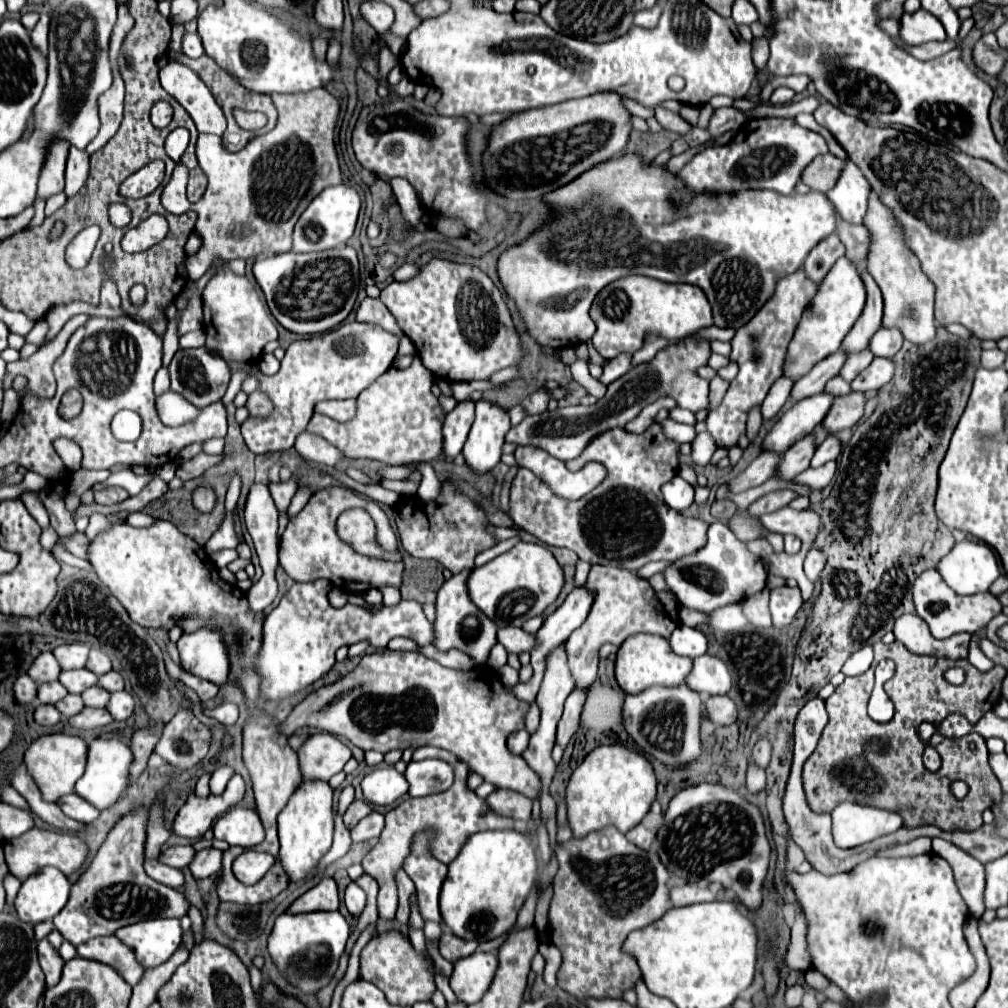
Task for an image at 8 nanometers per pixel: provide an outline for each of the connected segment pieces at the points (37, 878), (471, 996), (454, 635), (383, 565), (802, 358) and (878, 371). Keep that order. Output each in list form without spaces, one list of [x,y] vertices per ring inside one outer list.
[[[43,868],[29,876],[15,898],[17,916],[27,924],[53,920],[69,900],[71,882],[57,868]]]
[[[477,950],[471,956],[465,956],[455,962],[449,984],[463,1004],[473,1004],[479,998],[483,998],[489,990],[497,966],[499,960],[493,952]]]
[[[459,572],[455,576],[451,576],[449,580],[445,580],[445,584],[439,588],[437,592],[437,602],[435,602],[435,622],[433,622],[433,646],[439,652],[447,652],[451,648],[465,652],[475,666],[483,666],[487,664],[489,652],[493,648],[493,644],[497,644],[497,626],[485,616],[481,614],[481,610],[477,610],[473,606],[473,602],[467,596],[467,588],[465,588],[465,580],[467,580],[469,572]]]
[[[327,488],[311,496],[307,506],[289,522],[287,530],[281,536],[279,544],[279,564],[283,570],[295,580],[295,582],[315,582],[319,578],[331,580],[339,578],[345,582],[357,582],[365,588],[381,588],[381,586],[399,586],[401,584],[401,572],[403,562],[385,562],[377,558],[365,558],[361,554],[355,554],[339,536],[335,534],[335,520],[341,512],[349,508],[363,508],[373,518],[377,528],[377,544],[383,544],[383,550],[395,552],[399,542],[393,532],[389,516],[377,506],[377,502],[367,500],[363,496],[357,496],[355,492],[347,488]]]
[[[845,256],[839,258],[835,262],[835,266],[829,270],[829,274],[825,276],[825,280],[821,282],[811,306],[805,310],[801,324],[797,326],[797,332],[789,344],[789,356],[785,362],[785,376],[799,380],[819,360],[837,352],[845,334],[853,328],[853,324],[861,316],[865,302],[867,302],[867,290],[865,290],[865,284],[863,284],[859,270],[855,268],[855,264],[849,258],[845,258]]]
[[[875,358],[867,370],[863,370],[853,382],[851,390],[859,392],[869,392],[869,390],[879,390],[893,378],[893,360],[891,358]]]

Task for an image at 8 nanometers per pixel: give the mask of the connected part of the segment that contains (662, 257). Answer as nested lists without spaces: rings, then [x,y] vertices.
[[[627,154],[627,156],[621,156],[621,158],[613,158],[609,162],[603,162],[591,170],[587,170],[585,174],[581,174],[579,178],[575,178],[573,182],[553,190],[553,194],[545,196],[545,200],[553,202],[555,206],[563,208],[561,216],[543,226],[541,230],[537,230],[527,242],[519,244],[519,246],[513,246],[509,248],[507,252],[503,252],[499,256],[499,278],[507,290],[507,294],[515,300],[521,316],[525,318],[525,324],[529,328],[529,334],[543,346],[549,346],[553,350],[559,350],[559,348],[567,348],[567,346],[575,346],[575,344],[581,344],[581,342],[589,342],[591,336],[595,334],[595,322],[591,320],[589,316],[589,308],[595,300],[595,296],[613,280],[617,278],[625,278],[625,276],[631,276],[631,274],[639,274],[639,276],[649,276],[649,278],[655,278],[655,280],[661,280],[661,282],[685,282],[685,284],[695,284],[699,286],[705,296],[709,298],[711,306],[713,306],[713,318],[715,318],[715,326],[721,326],[721,328],[741,328],[745,326],[745,322],[749,322],[749,318],[753,318],[753,314],[757,314],[757,310],[761,310],[761,306],[773,296],[773,290],[775,290],[775,284],[779,278],[783,276],[789,276],[793,272],[797,272],[805,258],[809,256],[809,250],[813,250],[813,246],[817,246],[817,242],[821,242],[821,238],[827,238],[829,234],[833,234],[837,230],[837,220],[835,220],[835,206],[833,202],[821,194],[821,192],[809,192],[805,196],[801,194],[791,194],[791,196],[781,196],[777,192],[769,192],[769,190],[745,190],[745,192],[737,192],[733,196],[725,194],[725,196],[713,196],[713,194],[703,194],[703,196],[691,196],[683,206],[671,206],[669,204],[669,192],[677,190],[677,186],[681,186],[677,182],[677,178],[673,178],[673,174],[665,172],[663,166],[661,168],[653,168],[653,166],[647,166],[643,164],[643,160],[639,156],[633,156],[633,154]]]

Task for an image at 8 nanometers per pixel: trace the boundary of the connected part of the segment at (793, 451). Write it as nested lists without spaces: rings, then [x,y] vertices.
[[[807,434],[805,438],[801,438],[799,442],[795,442],[783,456],[781,460],[781,468],[777,472],[777,478],[781,480],[791,480],[793,476],[797,476],[799,472],[803,472],[805,468],[809,468],[809,460],[815,454],[817,444],[815,444],[815,436]]]

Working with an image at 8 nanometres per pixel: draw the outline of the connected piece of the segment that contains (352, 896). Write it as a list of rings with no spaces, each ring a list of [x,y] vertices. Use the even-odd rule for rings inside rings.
[[[354,881],[350,882],[345,890],[345,906],[349,910],[351,916],[359,916],[363,912],[363,908],[367,906],[367,894]]]

